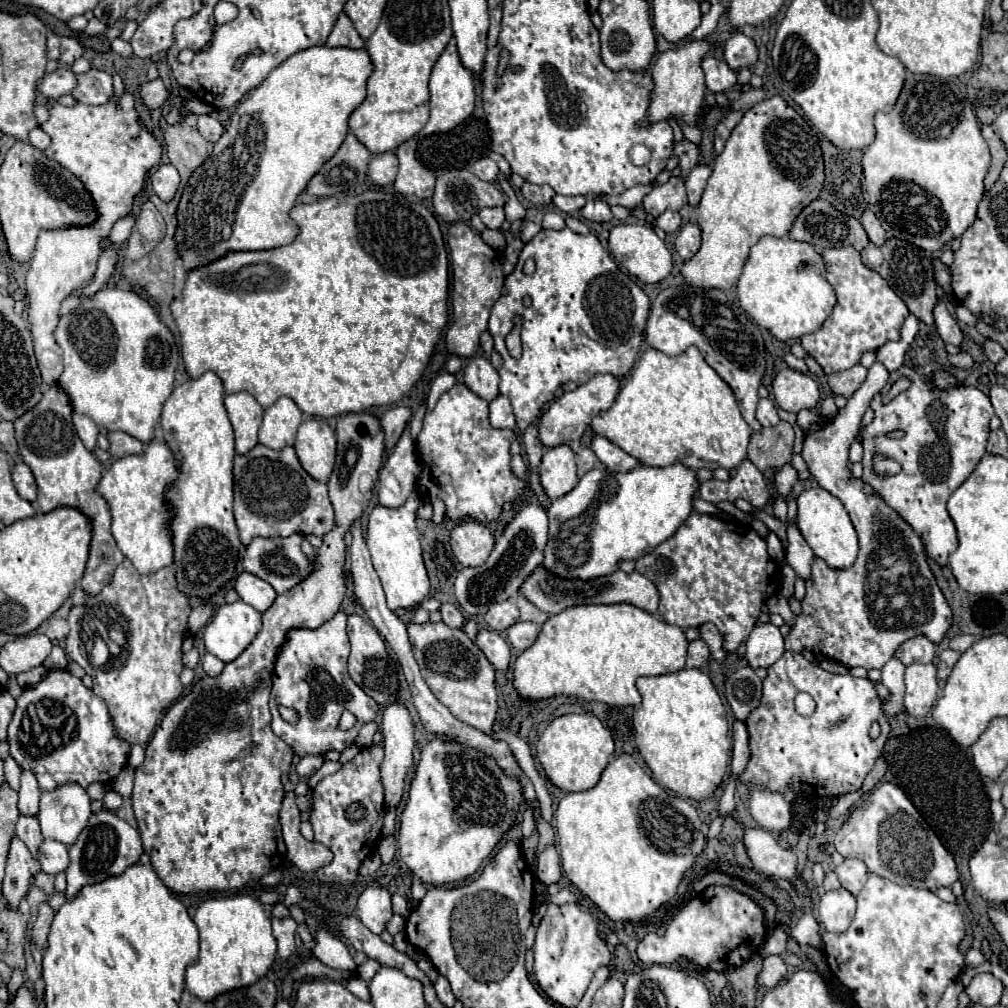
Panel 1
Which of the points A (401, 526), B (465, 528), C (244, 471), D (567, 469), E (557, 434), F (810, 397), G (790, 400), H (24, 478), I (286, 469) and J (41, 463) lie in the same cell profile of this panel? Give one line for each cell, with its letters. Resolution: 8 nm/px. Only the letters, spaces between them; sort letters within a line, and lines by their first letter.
A
B
C I
D
E
F G
H
J

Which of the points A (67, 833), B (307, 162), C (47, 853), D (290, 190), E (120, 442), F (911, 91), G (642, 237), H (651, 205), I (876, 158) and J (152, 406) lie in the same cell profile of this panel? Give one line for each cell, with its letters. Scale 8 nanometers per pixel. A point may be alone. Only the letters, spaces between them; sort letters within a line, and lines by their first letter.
A
B D
C
E
F I
G
H
J

